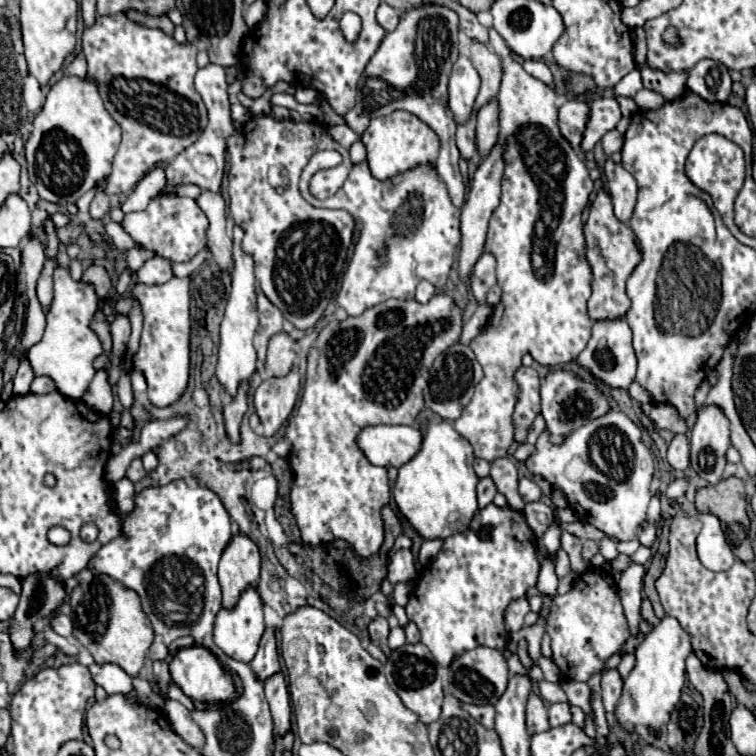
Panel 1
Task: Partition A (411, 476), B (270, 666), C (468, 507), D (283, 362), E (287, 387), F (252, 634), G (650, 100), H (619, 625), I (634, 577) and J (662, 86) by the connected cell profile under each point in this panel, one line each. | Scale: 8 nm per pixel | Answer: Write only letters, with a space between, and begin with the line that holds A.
A C
B
D
E
F
G
H
I
J

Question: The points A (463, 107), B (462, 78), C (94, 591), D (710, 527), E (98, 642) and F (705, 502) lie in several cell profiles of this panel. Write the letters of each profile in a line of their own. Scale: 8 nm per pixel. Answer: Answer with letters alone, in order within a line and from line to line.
A B
C E
D
F

